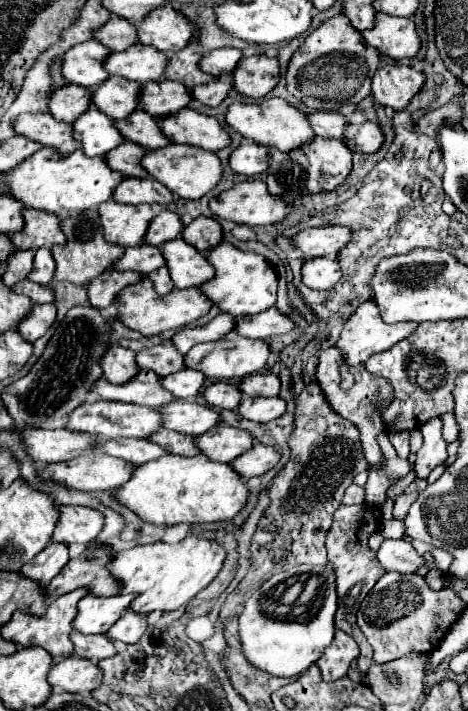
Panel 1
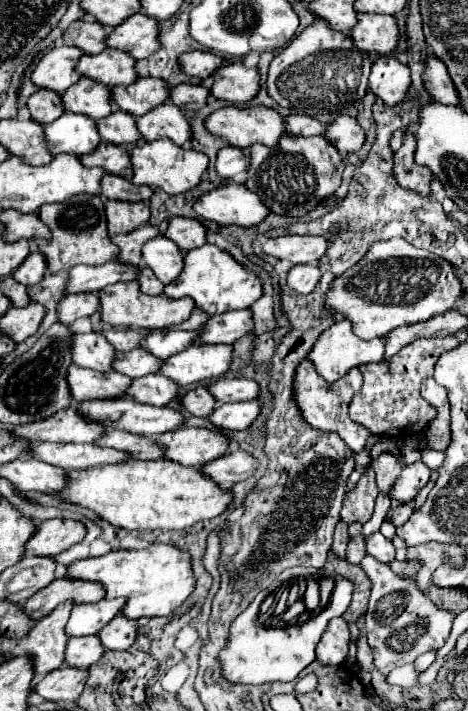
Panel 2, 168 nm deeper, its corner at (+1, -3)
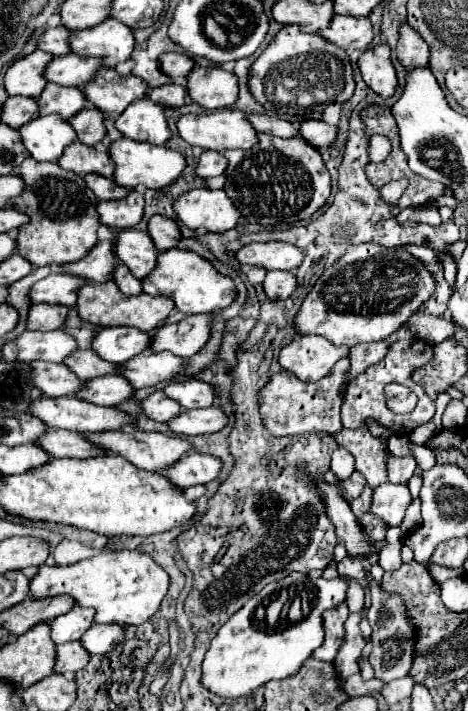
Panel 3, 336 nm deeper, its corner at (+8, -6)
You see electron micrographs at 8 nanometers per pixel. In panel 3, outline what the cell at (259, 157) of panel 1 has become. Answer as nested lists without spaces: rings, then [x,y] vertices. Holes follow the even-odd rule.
[[[205,151],[201,157],[199,157],[199,163],[197,163],[197,175],[203,177],[203,179],[209,179],[209,177],[217,177],[217,175],[223,175],[227,169],[227,159],[217,153],[217,151]]]

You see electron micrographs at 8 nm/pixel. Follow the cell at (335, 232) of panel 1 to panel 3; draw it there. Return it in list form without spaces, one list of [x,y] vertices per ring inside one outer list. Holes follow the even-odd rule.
[[[279,241],[279,243],[249,243],[237,251],[237,259],[245,265],[265,267],[267,271],[273,271],[273,269],[293,271],[303,263],[305,253],[303,253],[303,249],[299,249],[291,243],[283,243],[283,241]]]

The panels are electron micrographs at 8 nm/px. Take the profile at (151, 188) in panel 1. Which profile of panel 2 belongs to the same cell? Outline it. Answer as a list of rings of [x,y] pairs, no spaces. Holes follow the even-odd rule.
[[[104,174],[100,186],[102,186],[102,196],[108,200],[136,202],[136,200],[150,200],[152,196],[150,186],[134,186],[126,178],[114,176],[114,174]]]

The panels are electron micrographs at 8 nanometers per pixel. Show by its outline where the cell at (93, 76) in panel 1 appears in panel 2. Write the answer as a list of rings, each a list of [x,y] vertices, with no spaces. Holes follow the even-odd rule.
[[[54,46],[48,54],[40,58],[40,62],[32,70],[32,84],[36,88],[46,88],[62,94],[66,88],[70,88],[74,82],[78,82],[80,74],[74,70],[78,58],[82,56],[82,50],[74,46]]]

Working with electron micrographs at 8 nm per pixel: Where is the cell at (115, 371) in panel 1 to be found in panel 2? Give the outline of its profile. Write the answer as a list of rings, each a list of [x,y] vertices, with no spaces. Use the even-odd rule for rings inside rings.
[[[74,332],[70,344],[72,344],[74,364],[78,364],[82,368],[92,368],[98,372],[112,370],[116,350],[102,334],[96,334],[96,332],[78,334],[78,332]]]

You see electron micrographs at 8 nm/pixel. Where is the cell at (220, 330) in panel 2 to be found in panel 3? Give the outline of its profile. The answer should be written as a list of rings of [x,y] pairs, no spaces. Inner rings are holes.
[[[189,315],[181,323],[159,327],[153,337],[151,351],[171,351],[179,357],[191,357],[199,353],[211,339],[213,317],[211,315]]]

